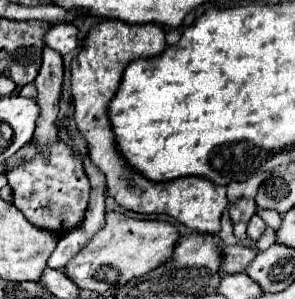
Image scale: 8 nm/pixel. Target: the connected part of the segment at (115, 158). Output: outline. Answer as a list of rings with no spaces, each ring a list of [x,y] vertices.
[[[107,19],[99,25],[91,27],[85,39],[85,47],[71,63],[71,93],[75,107],[75,123],[79,133],[85,139],[89,159],[97,169],[103,169],[107,179],[107,195],[111,195],[121,207],[135,213],[167,213],[175,217],[179,223],[197,229],[199,233],[217,233],[221,213],[227,207],[225,187],[213,185],[205,177],[181,177],[169,183],[155,183],[141,175],[135,167],[131,167],[121,151],[115,147],[117,139],[109,121],[109,101],[115,97],[119,83],[123,79],[123,71],[135,59],[157,57],[167,47],[165,33],[159,25],[129,25],[123,21]]]

